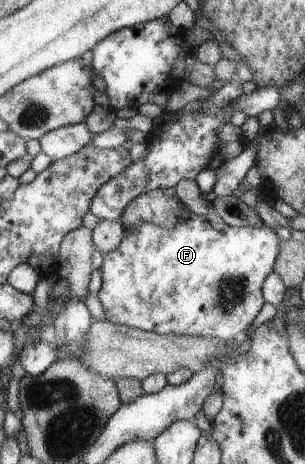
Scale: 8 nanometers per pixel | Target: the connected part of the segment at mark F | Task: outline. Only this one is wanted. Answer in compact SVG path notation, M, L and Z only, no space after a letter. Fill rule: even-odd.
M193 214L172 229L142 222L130 233L125 231L116 249L102 256L102 287L98 298L106 320L116 325L127 325L161 335L203 335L219 337L227 342L244 340L247 335L245 330L263 308L261 284L275 272L281 246L282 241L275 229L264 224L259 228L228 227L217 231L207 219Z

